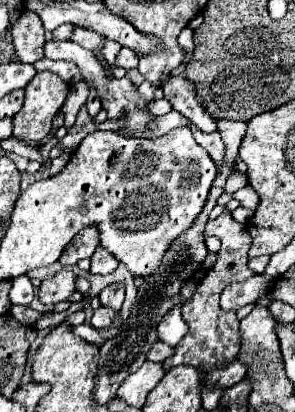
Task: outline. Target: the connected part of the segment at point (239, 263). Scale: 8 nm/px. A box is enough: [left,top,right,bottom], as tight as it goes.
[163,212,255,372]

